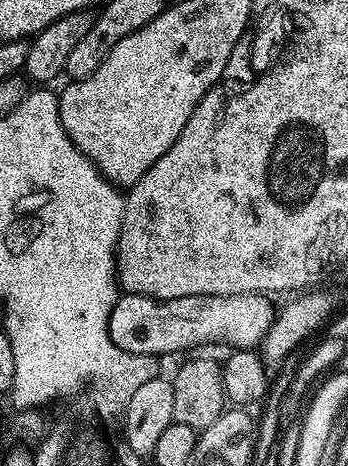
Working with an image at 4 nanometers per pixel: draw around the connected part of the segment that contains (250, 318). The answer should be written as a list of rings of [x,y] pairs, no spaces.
[[[123,293],[109,317],[109,337],[125,353],[156,357],[206,343],[224,343],[227,349],[255,349],[269,333],[277,314],[276,304],[267,299],[270,298],[263,293],[190,295],[165,300]]]

